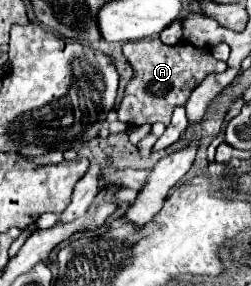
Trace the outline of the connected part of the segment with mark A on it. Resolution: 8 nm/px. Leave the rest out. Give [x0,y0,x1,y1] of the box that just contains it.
[117,37,227,125]

